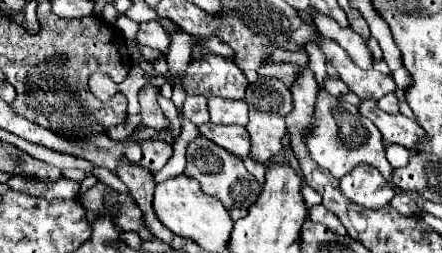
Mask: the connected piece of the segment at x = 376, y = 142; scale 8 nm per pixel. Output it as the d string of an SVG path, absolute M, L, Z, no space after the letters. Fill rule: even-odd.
M309 43L305 45L305 51L309 53L309 69L313 71L313 75L317 77L317 85L319 85L319 93L317 93L317 109L313 115L313 127L309 129L307 137L305 137L305 145L307 151L311 155L311 159L325 171L329 171L335 179L341 179L345 173L349 173L353 167L357 167L359 163L369 163L375 169L379 169L379 173L385 177L385 181L393 183L393 167L389 165L389 161L385 159L385 147L383 147L383 139L379 129L367 119L361 117L359 109L351 103L339 101L337 97L333 97L327 89L325 89L325 55L319 49L319 45Z

